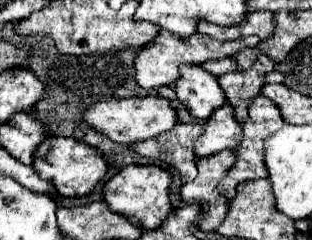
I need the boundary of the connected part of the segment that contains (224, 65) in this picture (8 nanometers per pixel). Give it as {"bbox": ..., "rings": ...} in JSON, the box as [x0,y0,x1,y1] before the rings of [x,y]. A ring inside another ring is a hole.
{"bbox":[202,59,238,77],"rings":[[[216,59],[216,61],[204,61],[202,69],[208,69],[208,73],[214,73],[216,77],[228,71],[238,71],[238,65],[232,59]]]}

